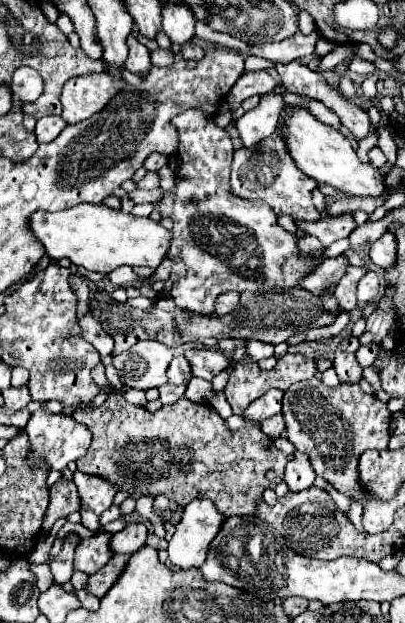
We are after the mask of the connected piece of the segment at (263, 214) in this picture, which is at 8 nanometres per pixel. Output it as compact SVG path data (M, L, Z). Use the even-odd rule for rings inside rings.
M189 108L181 114L177 114L173 120L173 126L179 132L179 148L177 154L181 158L181 166L175 176L175 186L171 192L163 192L161 200L153 202L153 210L161 214L161 218L173 220L173 238L167 256L173 262L173 270L167 282L158 288L158 281L153 283L155 292L163 290L167 296L171 296L177 304L177 308L195 312L201 316L215 314L215 300L221 292L237 290L259 290L267 292L275 286L281 288L293 288L299 286L299 280L313 270L317 262L313 258L301 258L297 254L297 236L289 234L277 224L275 212L261 204L261 202L249 202L239 196L235 196L229 188L229 172L233 162L233 144L225 128L219 128L213 118L207 118L203 110Z

